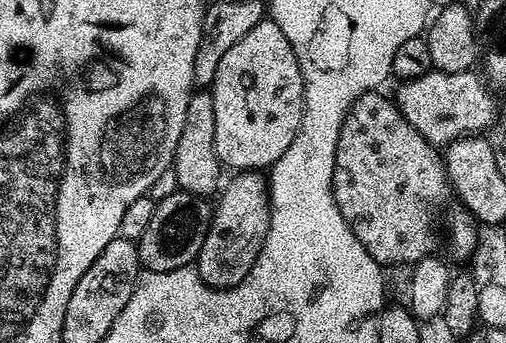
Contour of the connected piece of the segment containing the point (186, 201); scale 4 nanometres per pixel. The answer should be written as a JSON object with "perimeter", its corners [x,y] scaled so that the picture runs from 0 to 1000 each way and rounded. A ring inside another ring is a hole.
{"perimeter":[[[340,554],[340,569],[318,577],[306,595],[302,644],[294,644],[294,668],[271,700],[275,764],[292,790],[340,790],[360,778],[375,778],[387,764],[397,738],[397,714],[405,714],[405,691],[413,679],[421,603],[403,571],[383,569],[372,557]]]}

